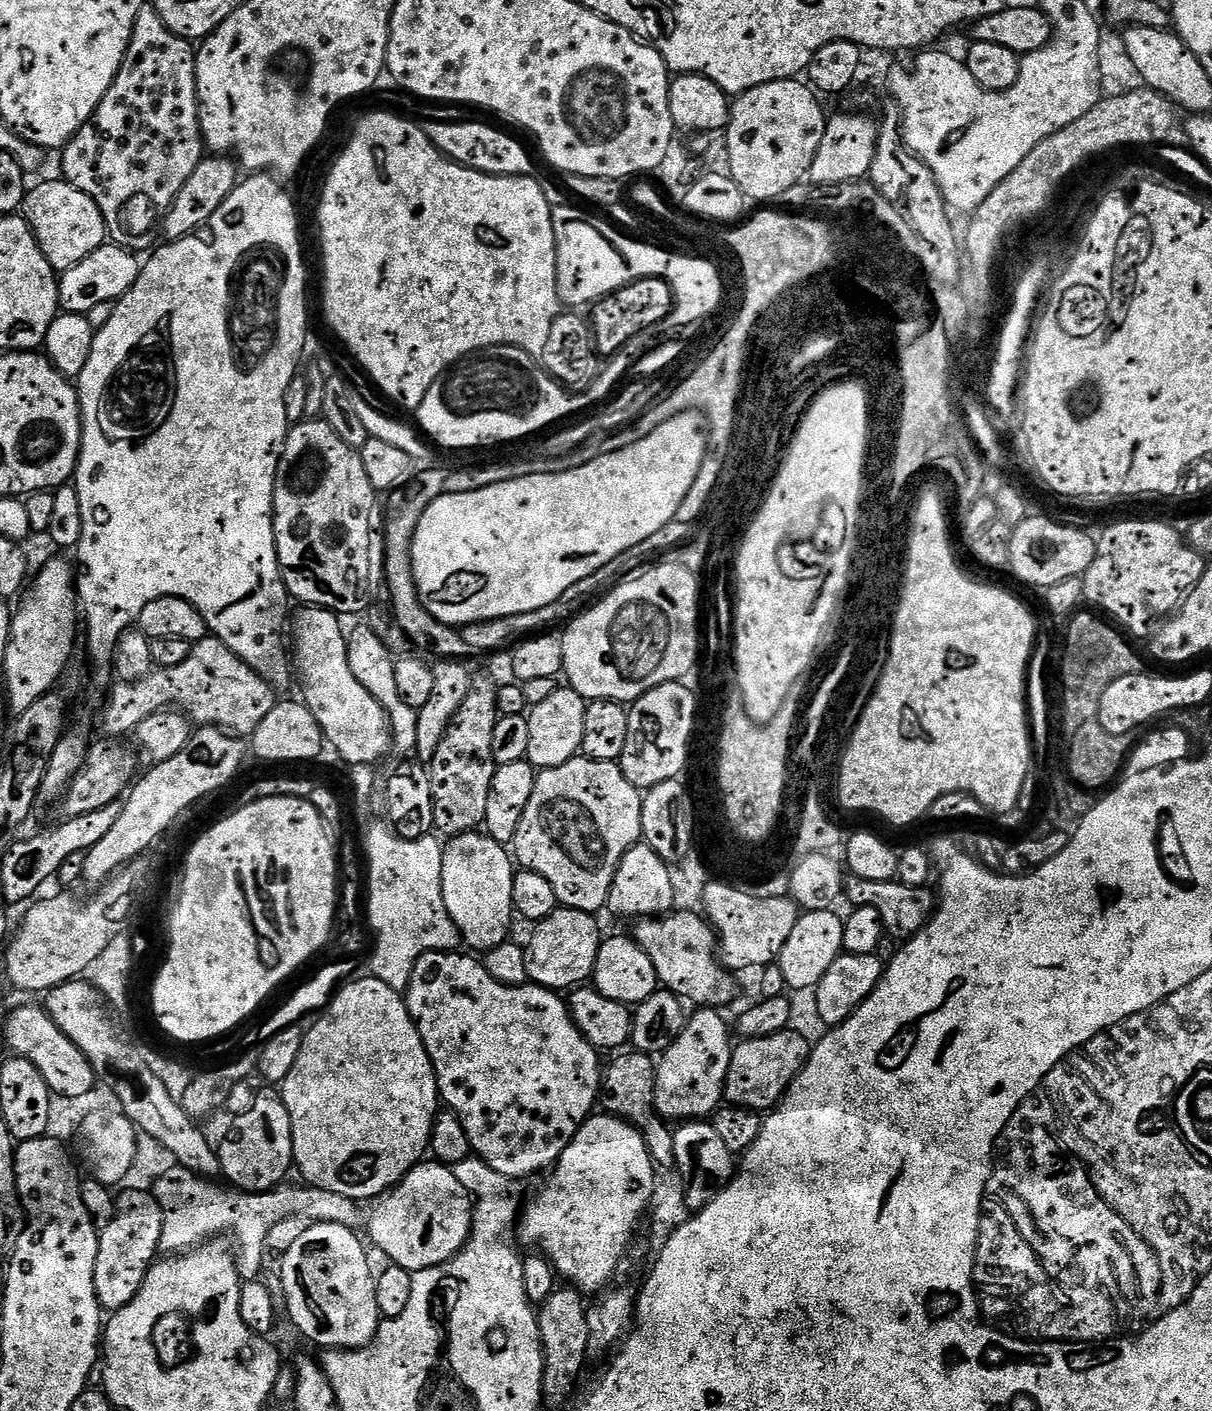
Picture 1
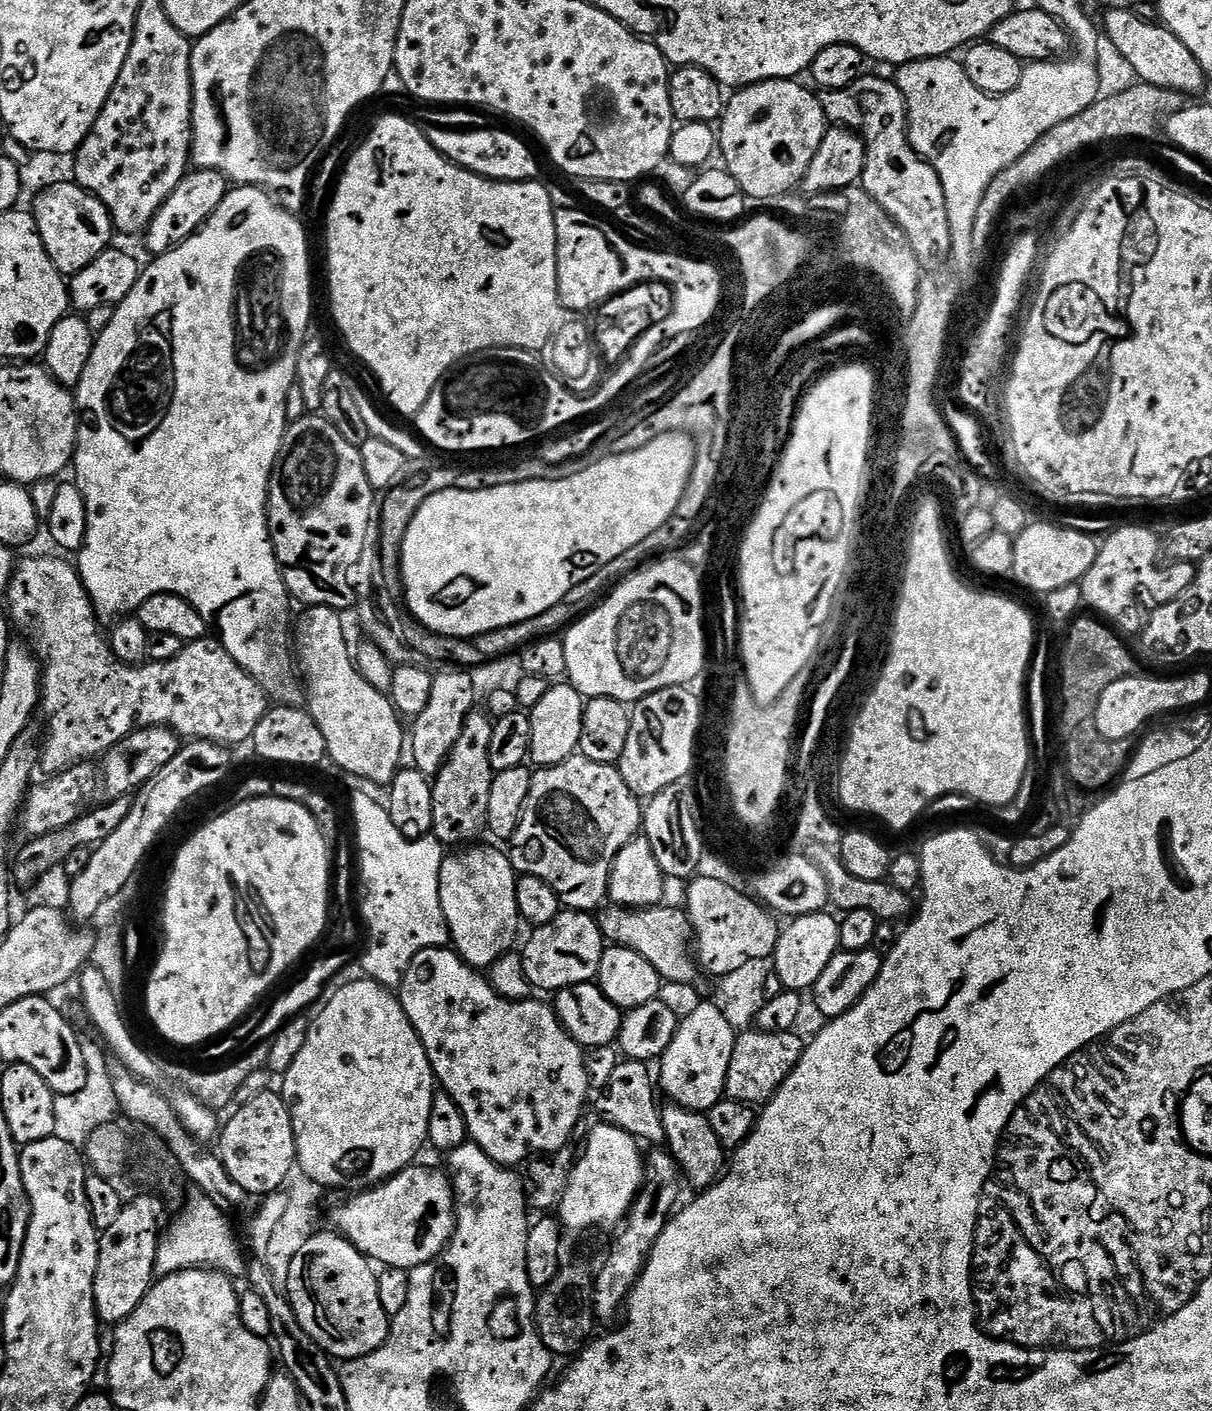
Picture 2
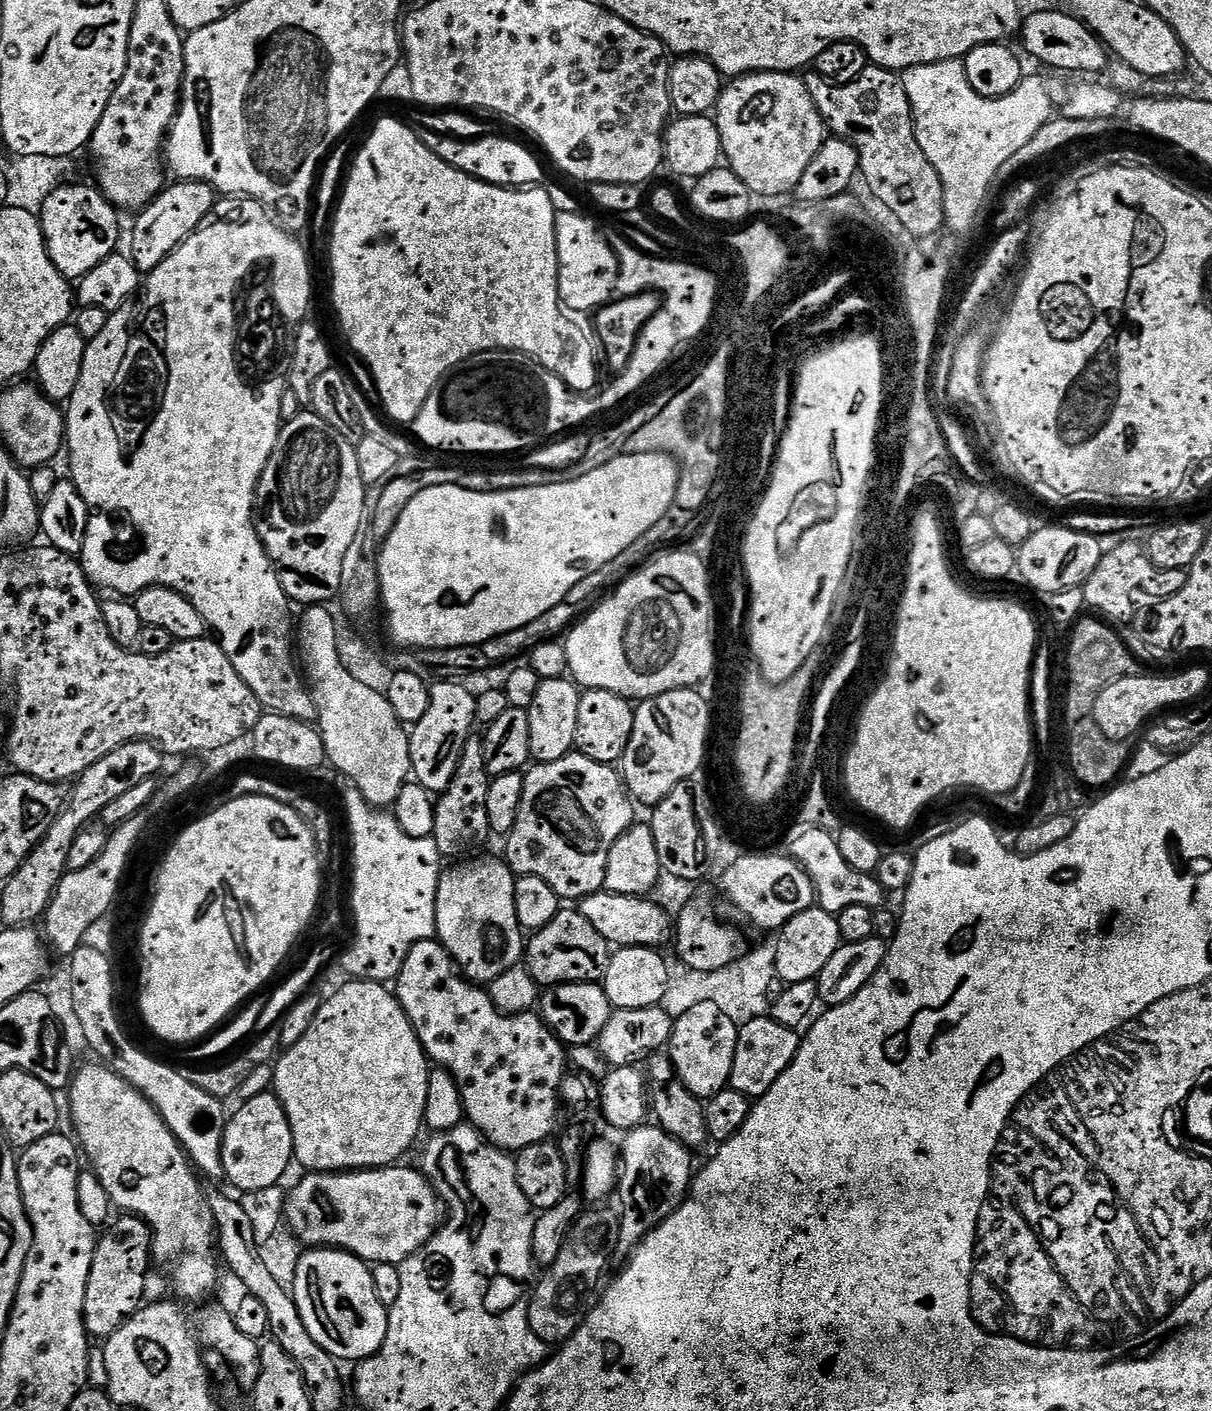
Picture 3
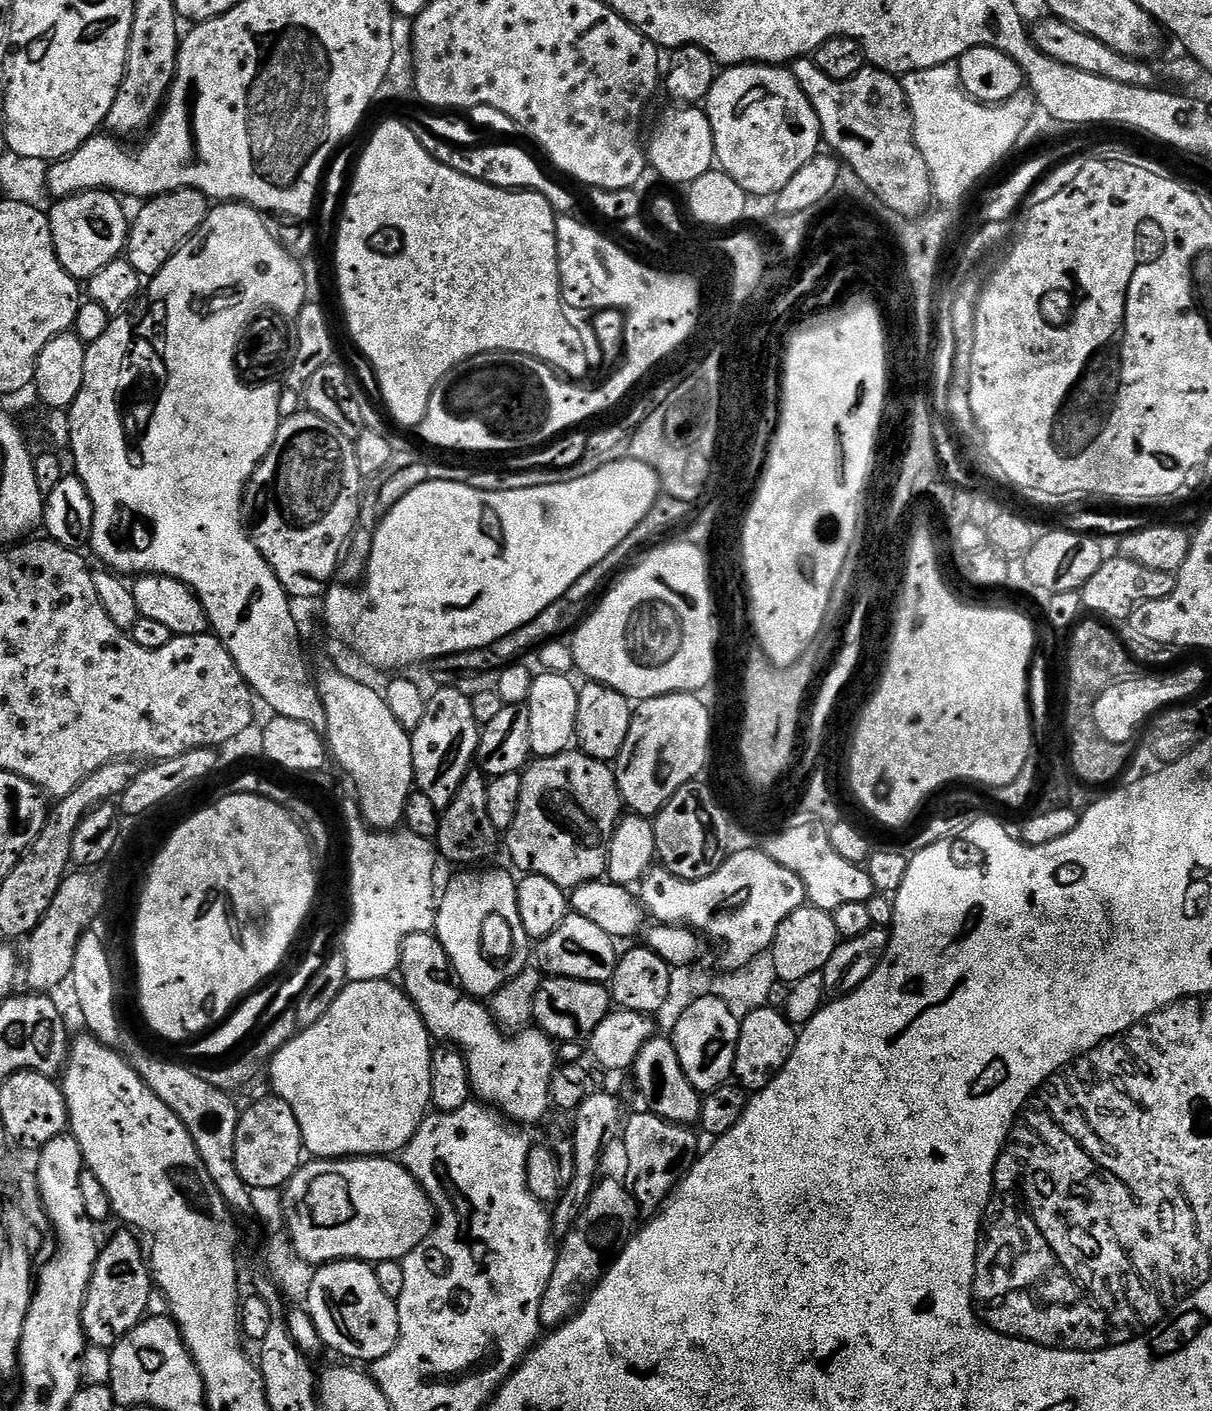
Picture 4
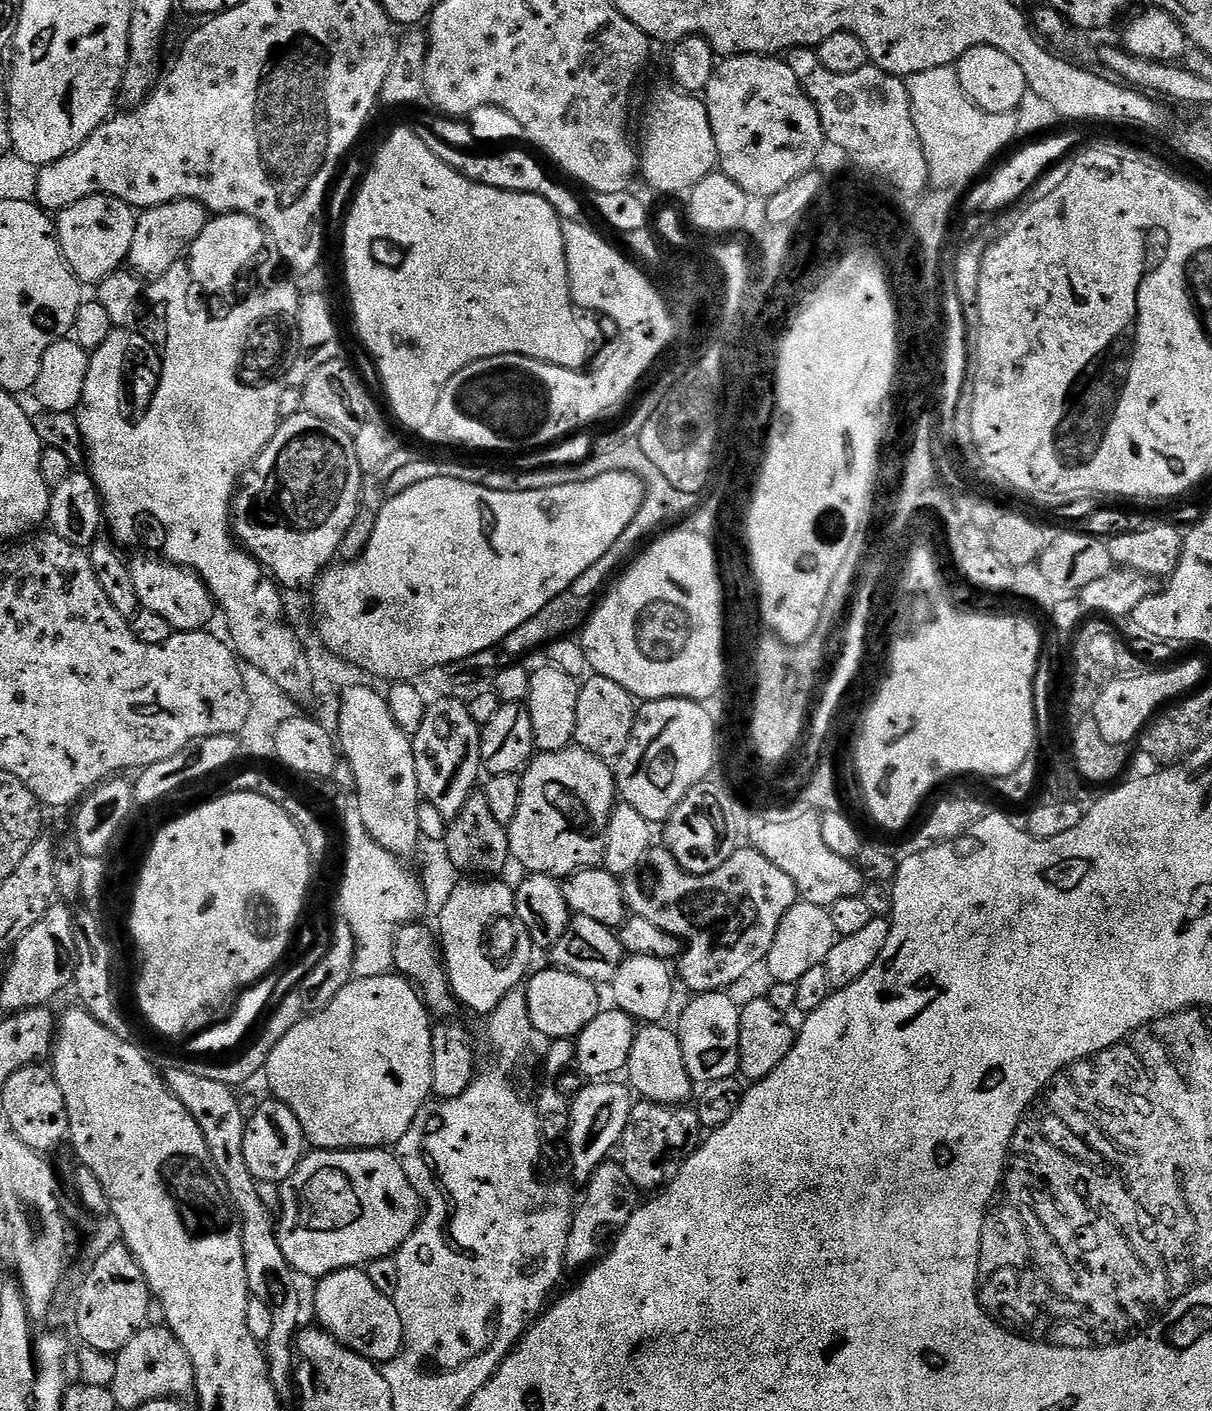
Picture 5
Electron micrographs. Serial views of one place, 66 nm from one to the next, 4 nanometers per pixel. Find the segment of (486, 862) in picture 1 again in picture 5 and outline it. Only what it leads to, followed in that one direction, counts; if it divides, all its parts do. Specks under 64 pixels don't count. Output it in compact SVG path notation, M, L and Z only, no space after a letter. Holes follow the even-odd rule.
M460 881L438 915L438 940L453 996L463 1007L481 1016L491 1013L510 990L525 981L536 954L526 928L517 917L515 889L502 881Z

